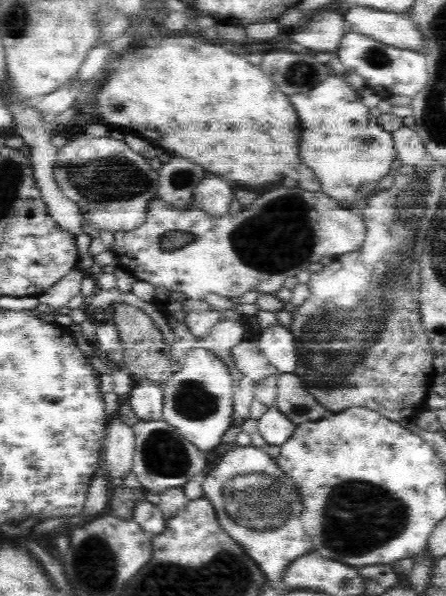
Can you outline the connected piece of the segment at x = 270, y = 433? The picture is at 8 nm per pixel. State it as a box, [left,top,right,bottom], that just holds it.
[257,405,296,446]

